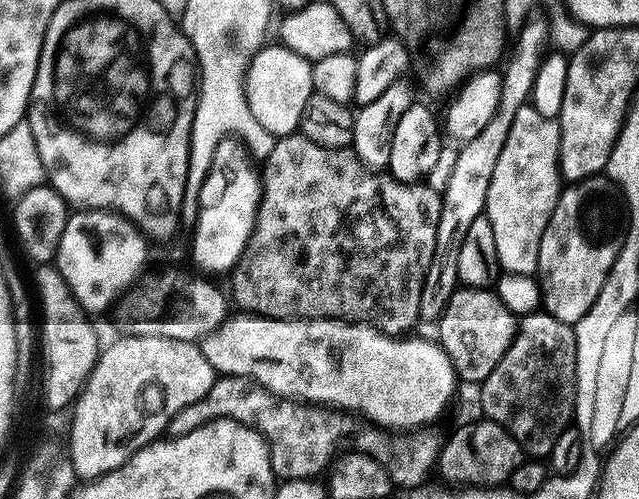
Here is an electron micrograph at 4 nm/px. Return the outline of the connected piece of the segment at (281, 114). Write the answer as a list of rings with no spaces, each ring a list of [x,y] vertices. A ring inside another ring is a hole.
[[[265,46],[248,62],[244,92],[248,96],[250,114],[254,114],[254,118],[258,118],[258,122],[262,122],[262,126],[266,126],[266,130],[271,136],[277,138],[291,136],[299,129],[302,110],[313,91],[312,64],[286,47],[276,46],[276,48],[271,48],[271,46]]]

